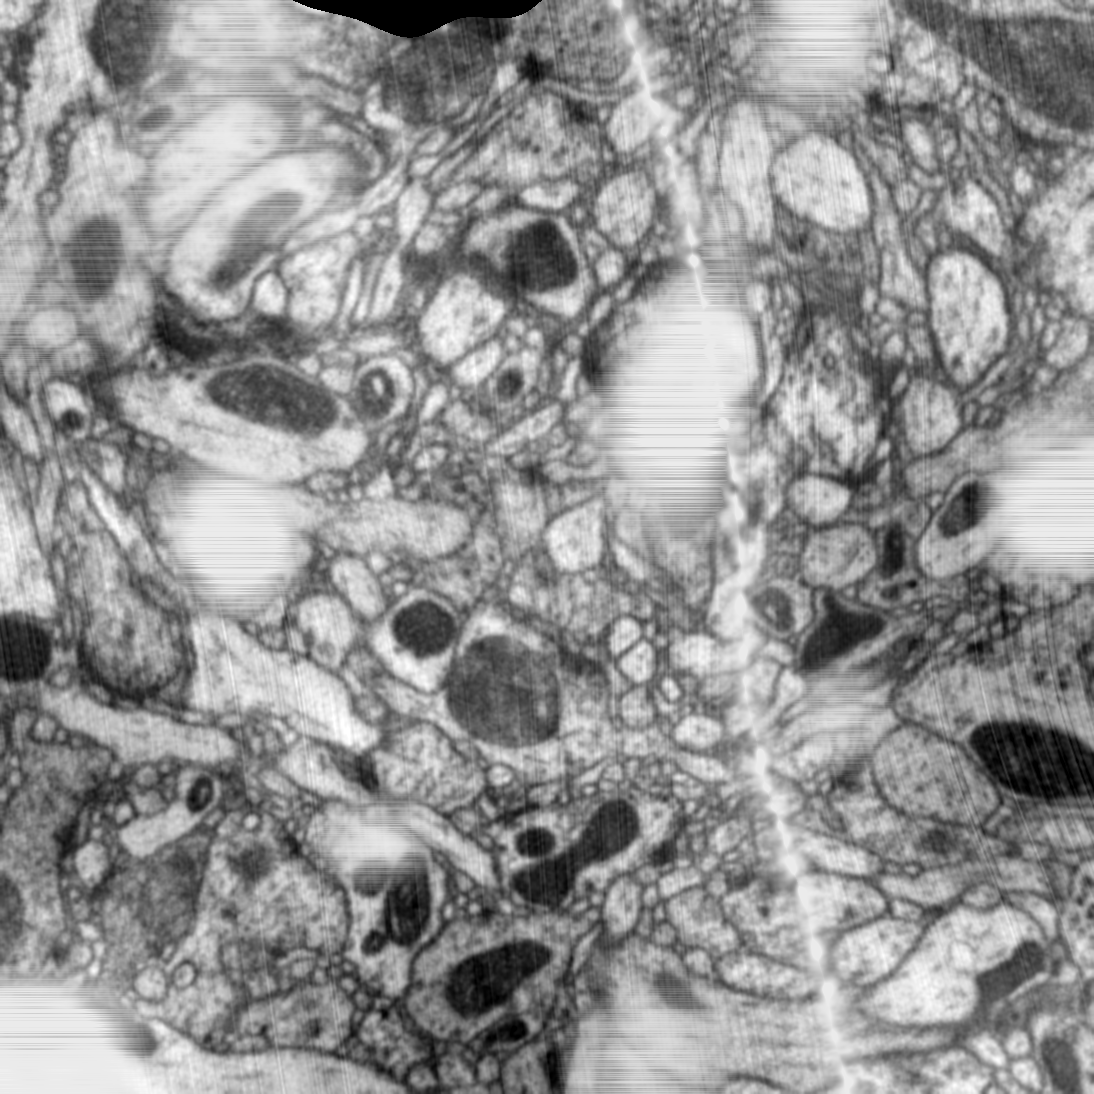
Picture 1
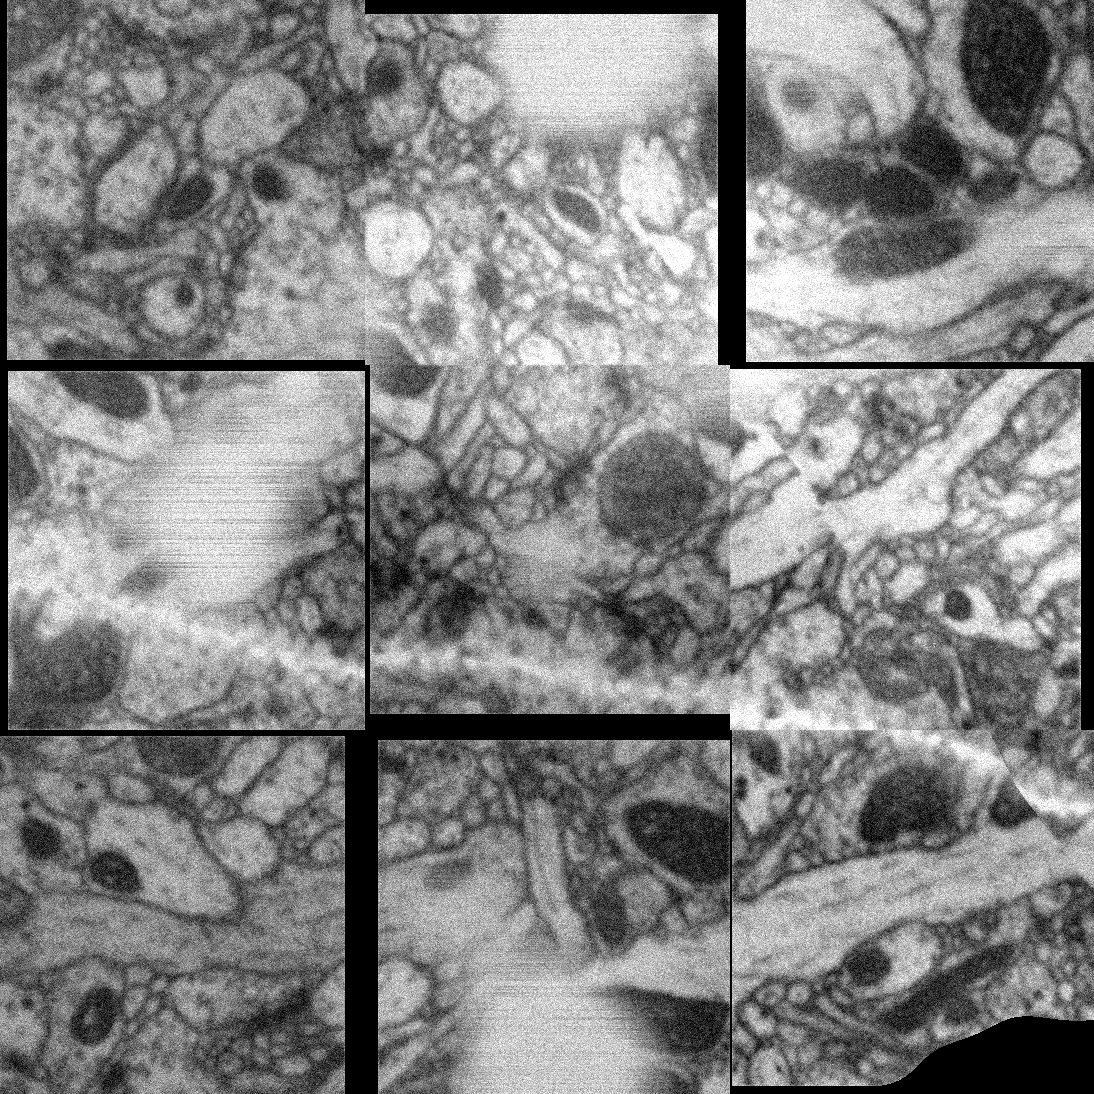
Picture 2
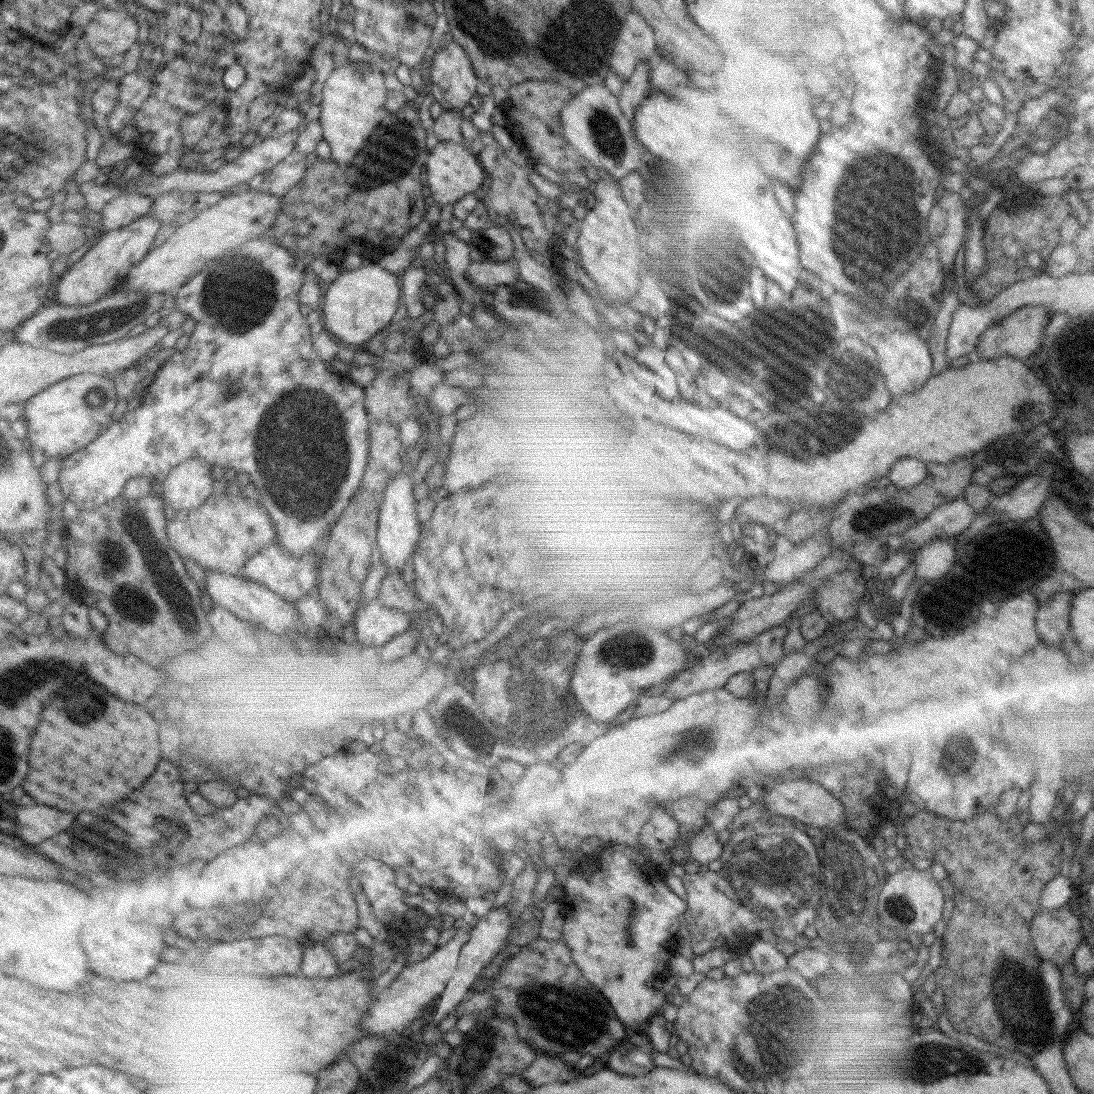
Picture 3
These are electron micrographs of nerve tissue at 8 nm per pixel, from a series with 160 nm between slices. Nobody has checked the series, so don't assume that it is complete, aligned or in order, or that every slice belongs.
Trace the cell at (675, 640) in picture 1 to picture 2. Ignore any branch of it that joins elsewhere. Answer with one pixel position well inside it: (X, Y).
(412, 471)

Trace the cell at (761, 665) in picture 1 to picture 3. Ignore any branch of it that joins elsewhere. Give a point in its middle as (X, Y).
(225, 627)

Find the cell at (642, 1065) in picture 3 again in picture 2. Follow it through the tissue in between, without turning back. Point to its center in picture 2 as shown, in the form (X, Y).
(769, 866)

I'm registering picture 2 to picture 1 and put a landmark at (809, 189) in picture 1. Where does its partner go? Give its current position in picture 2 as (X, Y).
(298, 106)

